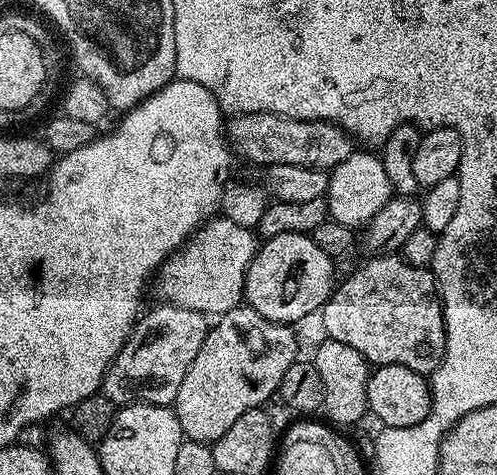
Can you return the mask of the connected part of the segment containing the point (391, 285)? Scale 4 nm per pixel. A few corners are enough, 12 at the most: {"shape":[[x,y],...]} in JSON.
{"shape":[[371,256],[324,304],[323,334],[429,376],[447,326],[434,274]]}

